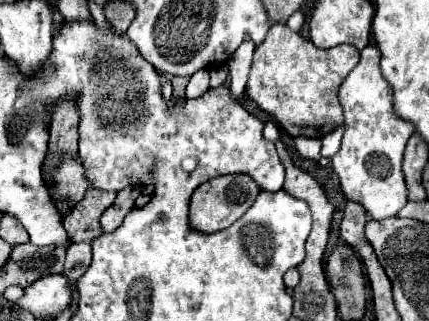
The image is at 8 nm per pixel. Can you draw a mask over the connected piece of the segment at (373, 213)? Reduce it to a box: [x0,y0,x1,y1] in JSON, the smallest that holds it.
[331,46,413,220]

